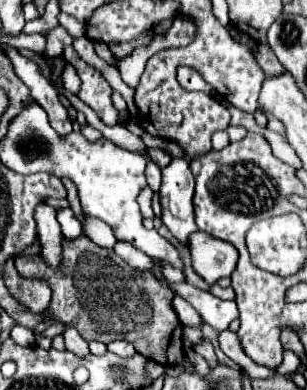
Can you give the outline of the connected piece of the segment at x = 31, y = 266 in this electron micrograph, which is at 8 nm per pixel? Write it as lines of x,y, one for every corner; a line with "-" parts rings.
80,236
74,242
64,240
62,246
64,256
58,270
52,270
40,254
16,258
16,268
22,276
46,276
50,282
52,302
48,312
52,316
68,326
74,326
88,342
98,340
110,344
114,340
128,340
142,356
162,366
180,364
186,368
186,372
192,372
192,366
182,348
182,324
172,310
174,294
170,288
160,286
160,282
156,282
148,272
128,268
120,256
116,256
112,250
98,248
86,236

